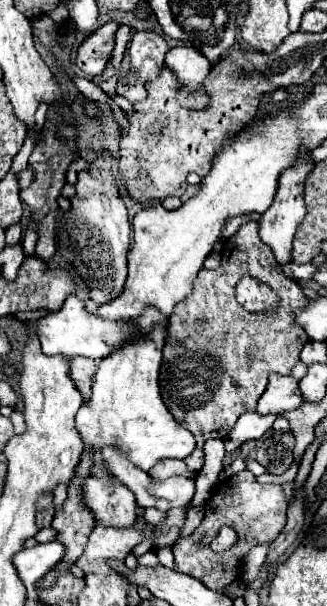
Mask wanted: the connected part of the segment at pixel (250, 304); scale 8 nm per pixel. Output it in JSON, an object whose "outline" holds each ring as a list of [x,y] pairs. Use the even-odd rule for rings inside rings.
{"outline":[[[245,276],[237,284],[237,302],[249,312],[263,314],[277,308],[281,304],[281,298],[269,284]]]}

